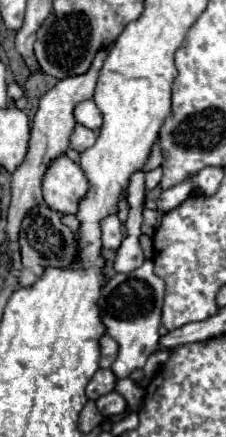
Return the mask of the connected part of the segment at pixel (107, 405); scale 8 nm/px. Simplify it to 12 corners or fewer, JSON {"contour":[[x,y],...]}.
{"contour":[[118,391],[96,401],[104,417],[120,415],[128,407]]}

